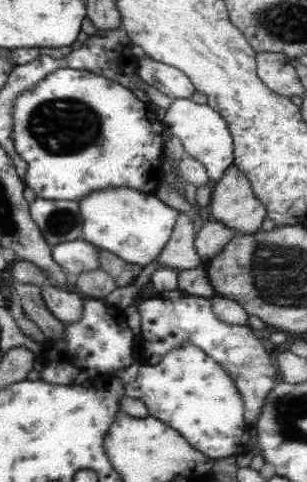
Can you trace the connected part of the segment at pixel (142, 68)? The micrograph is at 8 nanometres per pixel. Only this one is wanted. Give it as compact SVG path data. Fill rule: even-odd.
M150 58L136 60L136 74L143 84L173 99L190 99L194 93L193 85L181 71Z

